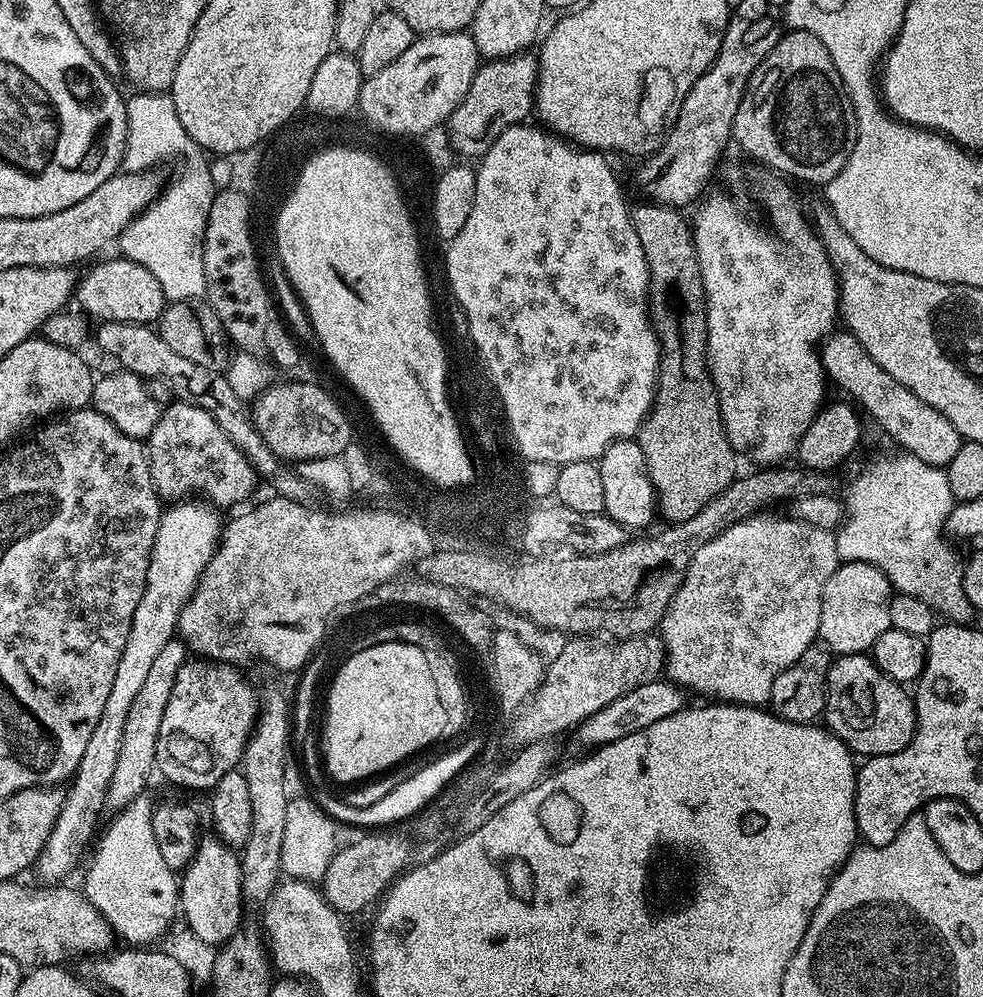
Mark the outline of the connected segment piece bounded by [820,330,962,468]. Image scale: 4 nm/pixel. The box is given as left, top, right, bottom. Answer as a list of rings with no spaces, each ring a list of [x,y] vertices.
[[[833,331],[823,345],[820,360],[824,364],[827,379],[831,383],[833,380],[838,387],[845,388],[853,396],[851,399],[865,413],[868,411],[876,419],[877,426],[900,447],[897,449],[914,458],[922,458],[922,462],[939,468],[947,466],[950,458],[958,454],[962,438],[958,430],[950,426],[946,414],[938,414],[934,406],[926,406],[926,402],[922,402],[918,394],[906,390],[906,386],[890,378],[890,374],[886,374],[886,370],[882,370],[882,366],[874,362],[874,358],[866,355],[862,342],[858,342],[852,332]]]

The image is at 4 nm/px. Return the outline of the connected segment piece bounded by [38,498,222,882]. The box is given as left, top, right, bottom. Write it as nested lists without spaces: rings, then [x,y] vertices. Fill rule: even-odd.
[[[184,498],[172,502],[161,511],[158,534],[154,538],[154,546],[150,554],[150,562],[146,570],[144,593],[138,602],[138,610],[134,610],[134,622],[130,626],[130,638],[126,638],[126,647],[122,649],[122,658],[118,658],[118,671],[114,673],[114,686],[110,686],[110,698],[106,698],[106,707],[102,710],[102,718],[98,718],[98,726],[94,726],[94,734],[90,734],[90,742],[86,742],[86,750],[82,753],[82,762],[71,777],[70,785],[64,797],[64,805],[54,822],[54,830],[50,830],[50,838],[46,838],[44,851],[38,861],[41,881],[60,882],[64,875],[76,864],[80,850],[87,842],[94,824],[94,818],[100,808],[105,805],[104,795],[110,786],[110,778],[114,775],[114,765],[118,763],[118,749],[122,746],[122,729],[126,726],[126,717],[130,714],[130,706],[143,685],[154,657],[177,635],[180,623],[180,611],[192,596],[200,575],[204,573],[210,558],[216,553],[216,545],[220,543],[222,531],[221,513],[213,505],[200,498]]]

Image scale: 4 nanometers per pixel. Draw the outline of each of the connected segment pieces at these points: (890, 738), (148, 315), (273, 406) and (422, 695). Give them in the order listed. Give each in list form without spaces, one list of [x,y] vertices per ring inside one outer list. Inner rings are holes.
[[[855,652],[849,656],[836,656],[828,666],[828,689],[826,690],[826,702],[824,703],[823,723],[826,725],[827,731],[831,735],[838,737],[844,745],[848,747],[848,751],[860,758],[869,756],[885,756],[886,754],[898,754],[903,748],[910,743],[912,735],[916,729],[916,701],[910,695],[909,689],[905,685],[900,684],[897,680],[892,680],[886,674],[882,674],[882,670],[878,670],[878,666],[873,662],[871,655],[863,652]]]
[[[123,258],[115,259],[104,260],[101,264],[93,263],[93,268],[85,276],[81,275],[77,279],[74,300],[75,303],[80,303],[79,311],[96,322],[109,320],[151,325],[159,321],[164,313],[166,301],[164,291],[158,286],[158,278],[154,278],[154,274],[150,274],[150,270],[146,270],[146,266],[138,262]]]
[[[286,382],[284,384],[275,383],[269,385],[268,388],[263,390],[256,400],[253,401],[252,407],[252,421],[257,430],[259,430],[259,434],[261,438],[264,440],[264,444],[270,446],[270,450],[274,455],[281,459],[281,461],[289,462],[292,464],[298,464],[301,460],[318,460],[318,459],[331,459],[339,457],[347,446],[352,442],[352,430],[350,428],[350,422],[346,415],[345,409],[340,406],[339,401],[334,399],[330,393],[328,393],[327,389],[323,385],[316,385],[310,382]]]
[[[400,640],[386,641],[382,644],[370,646],[362,654],[356,656],[356,660],[348,663],[348,668],[340,671],[340,677],[334,678],[334,691],[332,691],[332,708],[328,711],[328,721],[326,722],[326,755],[331,764],[332,772],[338,774],[366,774],[370,778],[377,774],[383,774],[396,767],[397,764],[408,759],[415,752],[428,745],[437,743],[445,735],[444,727],[447,724],[443,702],[439,696],[437,688],[438,676],[432,673],[432,664],[429,653],[420,649],[418,645],[404,644]]]

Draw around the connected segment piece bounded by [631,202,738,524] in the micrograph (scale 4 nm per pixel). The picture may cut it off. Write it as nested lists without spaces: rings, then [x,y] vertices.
[[[643,202],[631,209],[632,225],[638,234],[638,242],[642,242],[642,254],[646,254],[646,262],[648,263],[648,315],[652,318],[652,326],[656,330],[656,337],[660,339],[660,370],[656,373],[656,396],[652,399],[652,409],[645,416],[640,424],[638,433],[638,443],[642,454],[644,455],[644,464],[648,467],[648,477],[652,483],[652,488],[656,492],[656,503],[658,505],[659,515],[665,516],[665,521],[673,524],[681,524],[683,520],[694,518],[694,514],[698,514],[698,510],[702,510],[706,506],[706,502],[710,502],[718,494],[722,494],[737,479],[736,459],[738,453],[732,447],[732,443],[728,441],[728,435],[724,433],[724,419],[720,413],[720,397],[716,395],[716,387],[712,381],[712,373],[708,371],[708,362],[706,353],[708,350],[708,327],[706,326],[706,314],[708,309],[704,307],[704,287],[702,286],[702,274],[698,266],[698,258],[696,257],[696,247],[692,241],[692,229],[689,221],[684,221],[684,212],[679,208],[669,208],[666,204],[654,204],[651,202]]]

